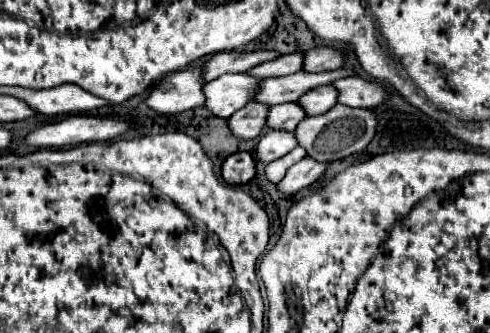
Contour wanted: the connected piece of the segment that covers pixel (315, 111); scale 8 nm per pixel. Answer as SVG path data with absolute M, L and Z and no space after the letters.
M333 85L315 87L313 91L305 93L297 103L307 111L307 115L321 115L337 103L337 89Z

